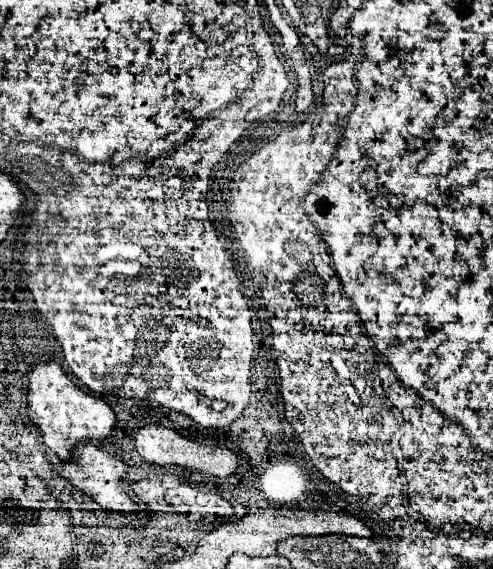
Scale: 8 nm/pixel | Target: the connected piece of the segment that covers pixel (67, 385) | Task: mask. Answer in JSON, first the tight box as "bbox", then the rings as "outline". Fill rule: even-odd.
{"bbox":[28,361,116,461],"outline":[[[38,361],[32,367],[32,375],[28,379],[28,417],[42,431],[44,443],[62,461],[70,461],[70,451],[78,441],[108,439],[116,423],[116,415],[110,405],[76,387],[56,361]]]}

